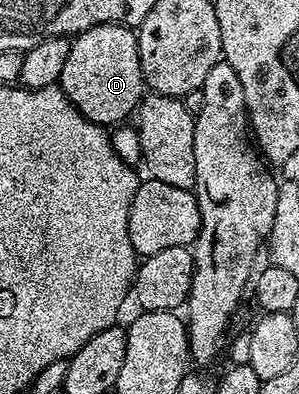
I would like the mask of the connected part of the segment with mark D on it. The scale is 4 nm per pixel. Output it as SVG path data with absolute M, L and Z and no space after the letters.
M104 23L76 36L71 42L71 53L67 53L67 62L63 64L59 86L71 105L93 123L124 124L128 120L125 118L136 112L147 91L136 30L118 23Z

